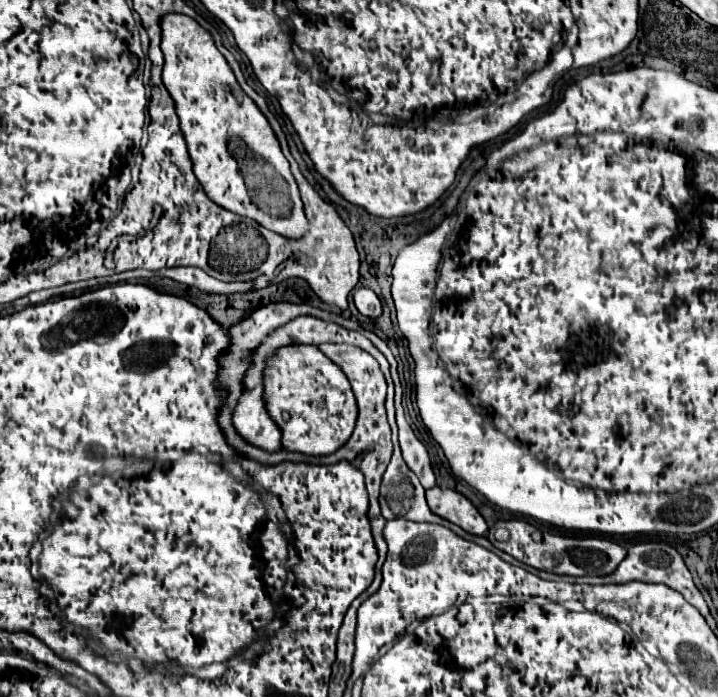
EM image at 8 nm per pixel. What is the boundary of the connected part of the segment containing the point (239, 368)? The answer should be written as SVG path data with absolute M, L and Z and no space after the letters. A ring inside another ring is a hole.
M274 302L274 304L268 304L268 306L264 306L264 308L258 308L258 310L254 310L252 314L248 314L242 322L238 322L238 324L234 324L234 326L230 328L232 344L228 347L226 354L220 356L222 370L220 370L220 376L218 376L218 380L216 380L214 385L216 388L226 388L226 390L228 390L224 404L220 407L220 414L218 414L220 428L222 428L222 432L224 432L228 443L236 446L240 454L244 454L244 456L248 456L248 458L252 458L252 460L258 460L258 462L262 462L262 464L272 464L274 460L282 462L282 460L286 460L288 452L284 452L284 450L282 450L282 452L280 452L280 450L278 450L278 452L266 452L266 450L262 450L262 448L252 446L250 442L246 442L246 440L240 437L234 430L232 414L234 414L234 408L238 406L238 400L240 400L240 396L242 396L242 392L244 392L244 382L242 382L244 373L252 366L252 354L254 354L256 346L260 346L260 342L264 342L264 338L266 338L268 334L272 334L272 330L276 330L276 326L284 326L284 322L290 322L292 318L308 316L308 314L312 314L312 308L310 308L308 304Z

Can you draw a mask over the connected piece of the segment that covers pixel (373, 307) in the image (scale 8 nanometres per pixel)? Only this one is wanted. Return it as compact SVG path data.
M358 288L354 292L354 304L362 316L378 318L382 314L382 302L370 288Z

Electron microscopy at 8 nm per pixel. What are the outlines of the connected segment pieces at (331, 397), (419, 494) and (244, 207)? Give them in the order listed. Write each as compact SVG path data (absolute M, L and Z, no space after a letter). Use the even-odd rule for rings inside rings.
M318 346L280 348L264 372L270 416L282 428L282 446L310 456L330 454L348 442L358 406L344 372Z
M396 428L392 434L392 440L394 440L394 454L382 476L382 486L380 486L382 516L386 520L406 518L406 520L416 520L416 522L446 524L444 518L436 516L428 508L420 480L402 460L398 440L396 440Z
M166 14L160 24L166 60L162 80L176 102L176 114L194 164L194 174L206 190L206 196L218 206L252 218L284 238L302 238L308 232L304 204L290 164L266 116L244 94L208 30L184 14Z

